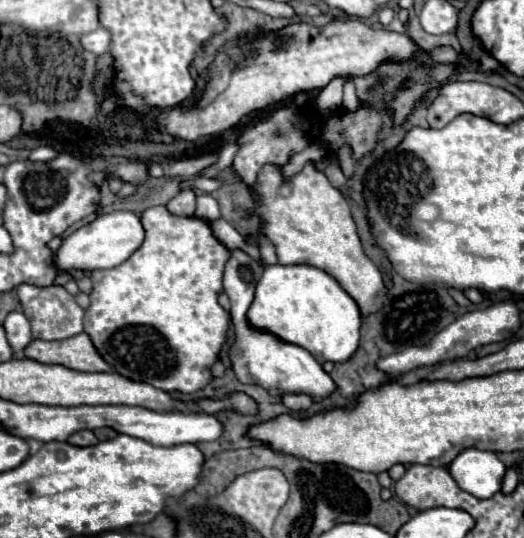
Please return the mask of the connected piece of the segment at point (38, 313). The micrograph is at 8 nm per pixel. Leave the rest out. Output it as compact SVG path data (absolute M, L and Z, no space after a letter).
M22 283L22 285L18 285L16 291L18 291L18 299L20 299L20 305L22 305L22 311L30 319L34 339L58 341L58 339L68 339L68 337L78 335L78 333L84 331L84 325L82 325L84 309L76 303L74 295L70 295L62 285L38 287L38 285Z

